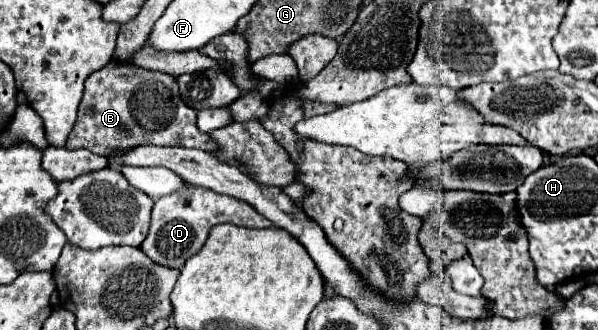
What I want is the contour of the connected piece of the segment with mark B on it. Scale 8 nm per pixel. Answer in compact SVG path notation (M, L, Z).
M108 62L102 70L88 76L78 118L64 144L66 150L86 148L106 156L132 150L136 146L182 146L212 152L212 140L196 128L196 112L188 108L170 74L144 70L132 62Z

